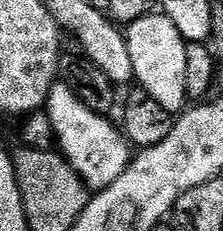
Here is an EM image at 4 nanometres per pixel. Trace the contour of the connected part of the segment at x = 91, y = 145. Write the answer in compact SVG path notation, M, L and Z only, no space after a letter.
M55 84L45 104L46 115L52 120L57 149L70 167L85 180L91 191L108 188L128 168L132 157L132 147L126 141L125 133L109 121L107 115L90 110L65 84Z

